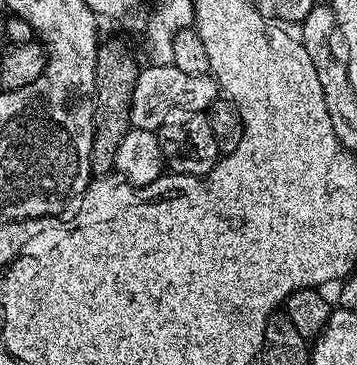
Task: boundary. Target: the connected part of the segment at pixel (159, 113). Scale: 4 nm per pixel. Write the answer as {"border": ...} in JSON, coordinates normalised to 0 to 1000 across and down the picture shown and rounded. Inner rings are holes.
{"border":[[[412,178],[395,189],[381,216],[375,258],[367,260],[367,340],[373,351],[445,359],[487,301],[580,304],[597,279],[613,271],[613,233],[588,203],[524,203],[487,184]]]}

